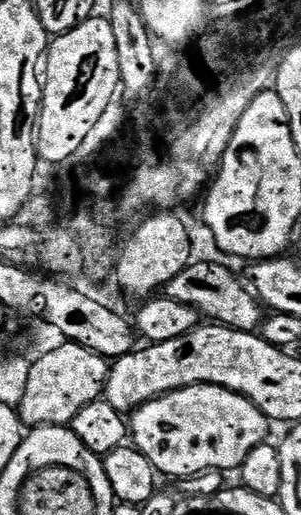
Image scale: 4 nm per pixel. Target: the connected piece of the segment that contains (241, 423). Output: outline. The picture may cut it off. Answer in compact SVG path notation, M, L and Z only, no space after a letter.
M188 386L182 390L172 390L162 398L144 402L131 414L131 442L151 460L158 475L170 474L173 478L184 480L199 472L220 470L236 471L247 460L251 448L270 437L271 423L265 413L251 400L222 386Z

